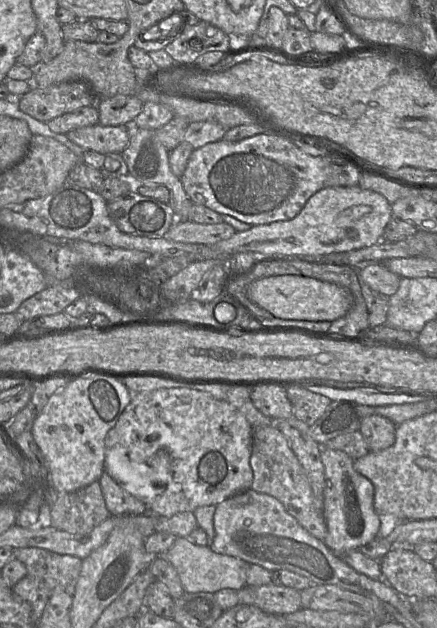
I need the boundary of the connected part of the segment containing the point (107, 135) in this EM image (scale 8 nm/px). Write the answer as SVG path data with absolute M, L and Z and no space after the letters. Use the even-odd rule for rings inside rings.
M95 124L69 131L67 137L84 150L101 154L122 153L131 137L129 125L103 126Z

